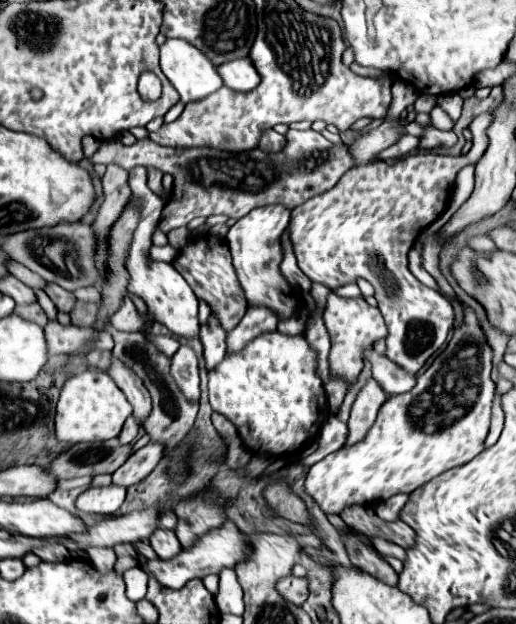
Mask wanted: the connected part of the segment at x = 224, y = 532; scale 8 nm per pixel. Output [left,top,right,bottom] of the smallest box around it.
[140,523,248,589]

